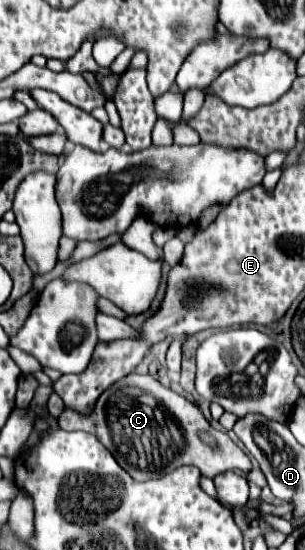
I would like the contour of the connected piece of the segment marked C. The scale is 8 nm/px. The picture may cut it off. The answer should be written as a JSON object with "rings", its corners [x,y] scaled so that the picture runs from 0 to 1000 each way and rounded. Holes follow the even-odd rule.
{"rings":[[[423,680],[377,698],[364,698],[311,735],[305,753],[272,756],[226,742],[193,756],[193,775],[220,785],[272,782],[325,796],[325,804],[370,825],[397,851],[410,851],[443,873],[495,873],[495,858],[534,862],[587,847],[646,847],[666,865],[705,869],[738,855],[797,855],[816,858],[816,829],[770,811],[770,804],[725,782],[705,782],[646,735],[587,720],[580,713],[541,705],[502,684]],[[659,785],[679,785],[705,796],[705,815],[652,796]]]}

